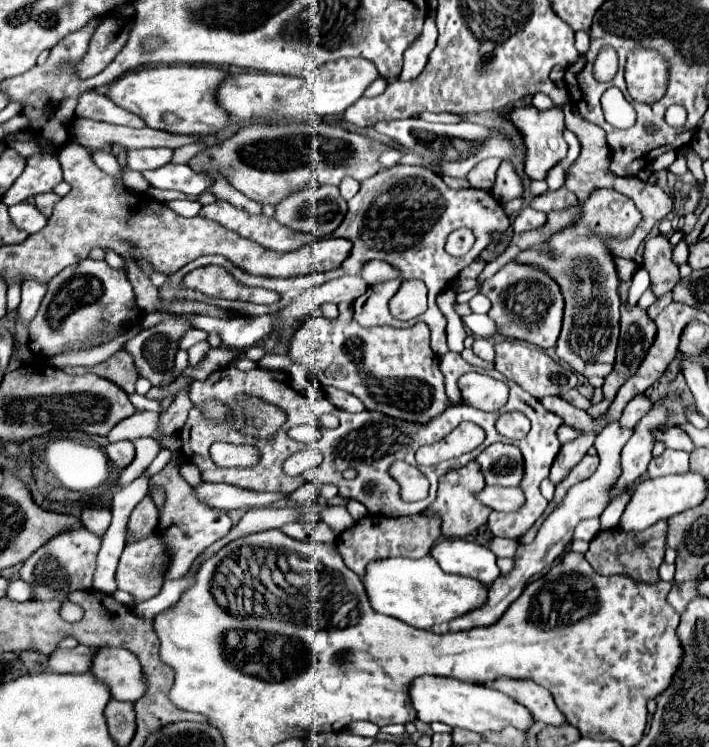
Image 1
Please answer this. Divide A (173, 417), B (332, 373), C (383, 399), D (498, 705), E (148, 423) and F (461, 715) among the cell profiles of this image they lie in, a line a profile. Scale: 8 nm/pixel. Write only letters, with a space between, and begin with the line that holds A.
A
B C
D F
E

